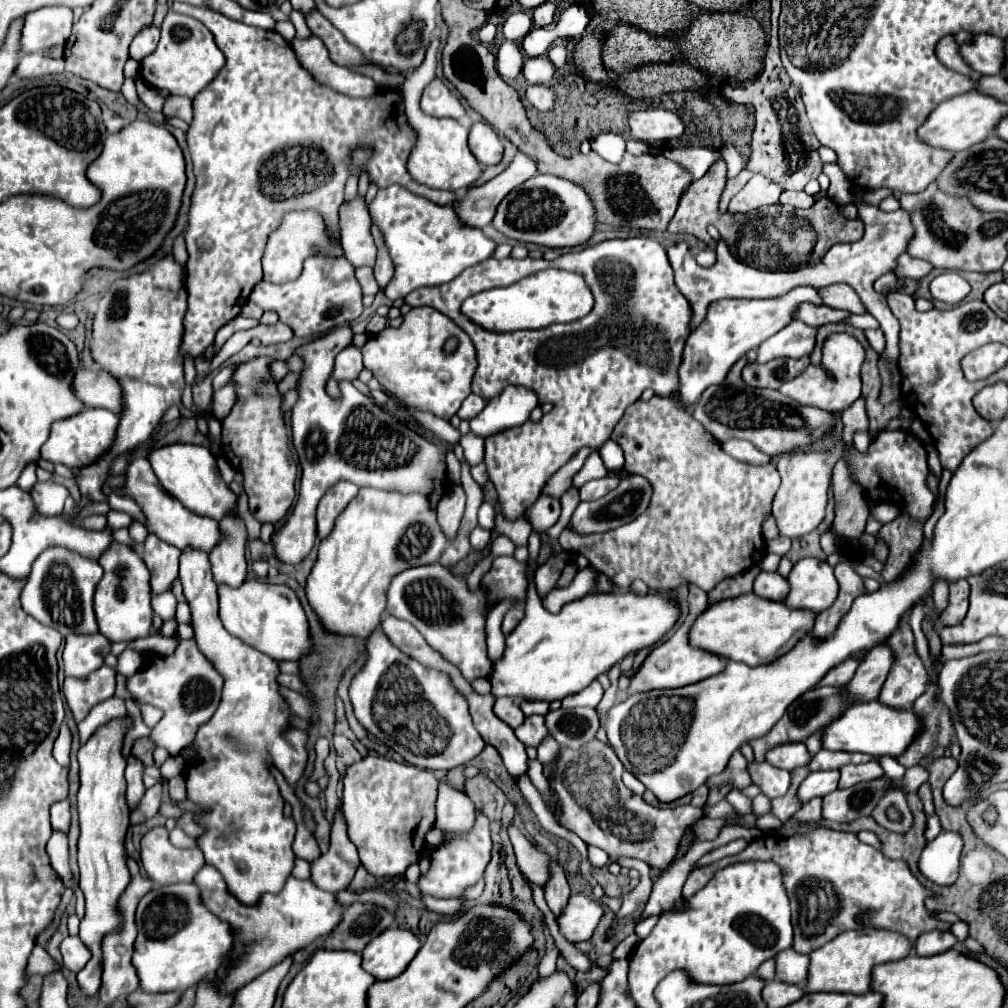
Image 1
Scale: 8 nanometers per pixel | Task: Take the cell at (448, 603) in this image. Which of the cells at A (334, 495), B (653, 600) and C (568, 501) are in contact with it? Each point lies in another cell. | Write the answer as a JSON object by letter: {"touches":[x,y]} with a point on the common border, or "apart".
{"A":"apart","B":{"touches":[492,670]},"C":"apart"}

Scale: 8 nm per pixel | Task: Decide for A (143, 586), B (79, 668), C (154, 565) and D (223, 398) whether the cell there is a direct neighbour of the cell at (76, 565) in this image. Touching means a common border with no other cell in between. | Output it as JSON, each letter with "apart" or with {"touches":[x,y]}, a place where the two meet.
{"A":{"touches":[97,583]},"B":{"touches":[78,633]},"C":"apart","D":"apart"}

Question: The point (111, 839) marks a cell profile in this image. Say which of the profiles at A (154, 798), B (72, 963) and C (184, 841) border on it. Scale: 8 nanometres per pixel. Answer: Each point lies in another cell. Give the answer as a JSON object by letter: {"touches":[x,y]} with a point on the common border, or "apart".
{"A":{"touches":[129,819]},"B":{"touches":[89,952]},"C":"apart"}

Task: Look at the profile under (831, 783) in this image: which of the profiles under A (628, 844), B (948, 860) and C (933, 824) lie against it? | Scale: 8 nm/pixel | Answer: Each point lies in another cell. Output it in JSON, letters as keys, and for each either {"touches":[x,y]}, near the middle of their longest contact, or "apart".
{"A":"apart","B":"apart","C":"apart"}

